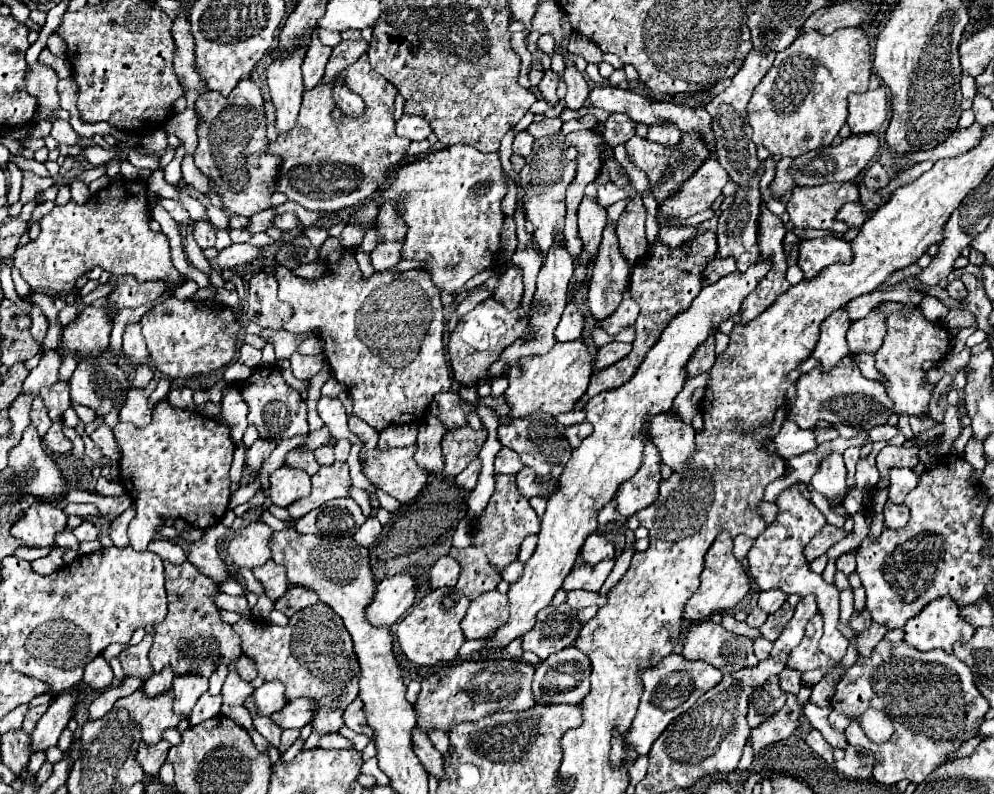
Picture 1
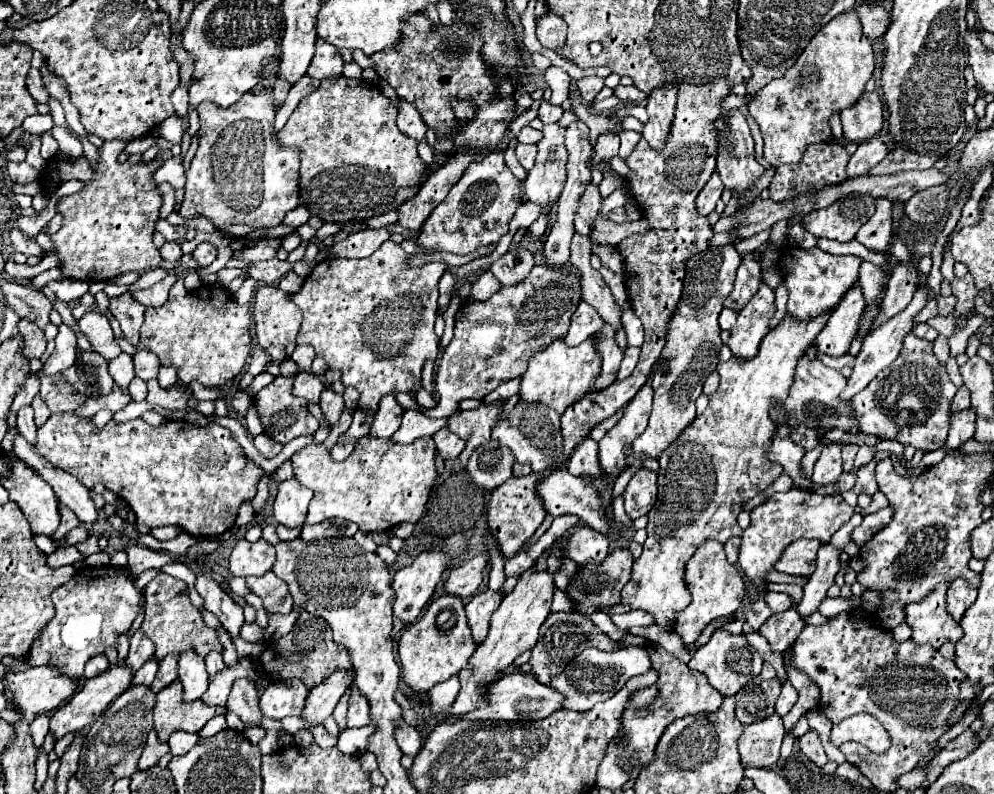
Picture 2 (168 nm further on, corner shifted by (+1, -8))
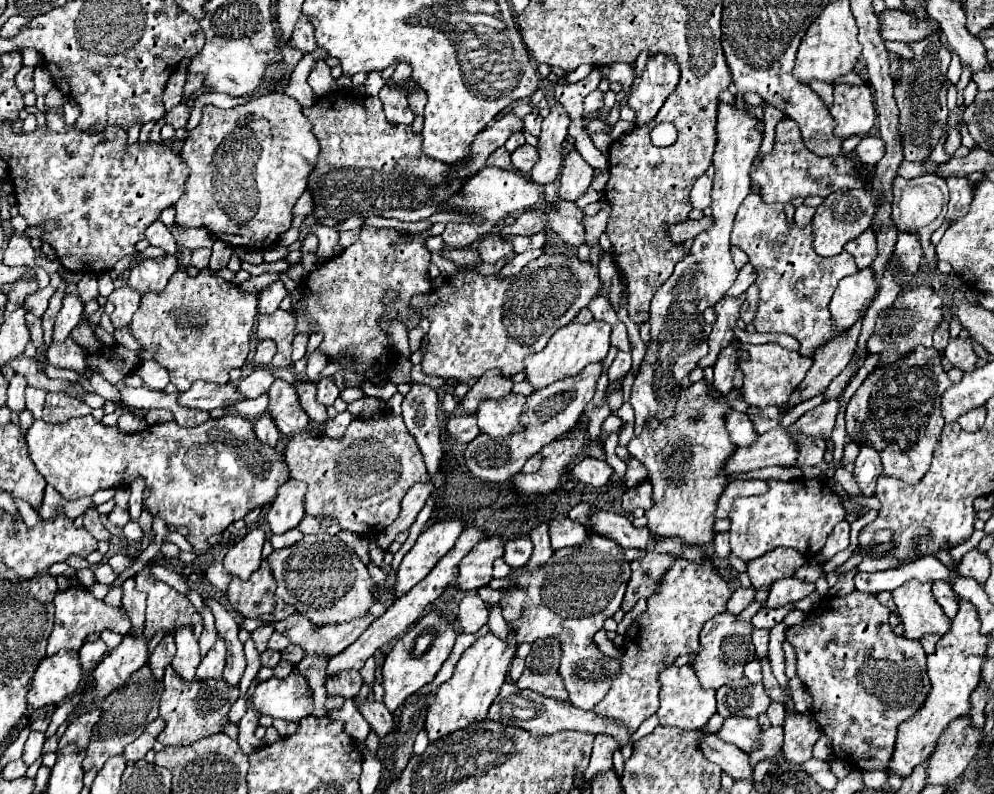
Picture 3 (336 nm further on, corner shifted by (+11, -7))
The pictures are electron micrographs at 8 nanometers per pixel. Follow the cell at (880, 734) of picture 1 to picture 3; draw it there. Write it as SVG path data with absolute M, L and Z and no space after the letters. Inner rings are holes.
M820 735L818 743L814 745L814 757L822 759L822 761L830 761L832 759L832 745L830 745L830 737L828 735Z

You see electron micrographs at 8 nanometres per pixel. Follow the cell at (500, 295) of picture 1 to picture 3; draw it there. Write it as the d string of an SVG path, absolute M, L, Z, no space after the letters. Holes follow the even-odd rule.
M486 237L478 243L478 253L480 253L480 259L494 265L498 263L500 259L506 259L506 257L512 257L514 255L514 249L510 243L506 243L502 237Z

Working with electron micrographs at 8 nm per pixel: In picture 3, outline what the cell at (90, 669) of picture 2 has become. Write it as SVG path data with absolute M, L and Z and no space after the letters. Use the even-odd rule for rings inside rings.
M94 641L94 643L84 643L82 649L78 651L78 657L80 657L80 665L82 665L82 671L88 673L92 671L98 661L106 655L106 645L104 641Z

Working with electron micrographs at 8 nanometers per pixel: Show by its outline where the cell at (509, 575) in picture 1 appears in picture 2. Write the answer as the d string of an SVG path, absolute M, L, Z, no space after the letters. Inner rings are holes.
M518 552L516 556L508 558L506 560L506 574L512 576L512 574L522 574L526 570L530 570L534 566L534 560L526 554L526 552Z

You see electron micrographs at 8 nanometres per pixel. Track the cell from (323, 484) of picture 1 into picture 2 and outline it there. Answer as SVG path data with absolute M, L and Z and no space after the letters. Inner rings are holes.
M368 434L356 442L354 452L342 462L334 462L330 456L330 450L324 444L312 442L300 448L290 460L294 468L294 478L300 484L314 490L314 498L310 502L306 522L318 524L328 518L340 518L340 520L350 520L358 524L358 528L364 532L386 532L398 526L400 522L416 524L428 502L432 482L436 480L434 454L436 454L436 446L432 436L416 438L412 444L398 444L398 442L392 442L392 438L376 438Z

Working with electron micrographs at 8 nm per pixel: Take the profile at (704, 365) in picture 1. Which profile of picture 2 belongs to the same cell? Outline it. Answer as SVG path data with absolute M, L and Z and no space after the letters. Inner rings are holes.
M726 244L720 248L708 248L696 256L692 256L686 264L684 292L680 302L668 322L668 340L660 360L668 360L668 372L652 370L652 390L654 390L654 406L650 414L648 428L632 442L634 446L634 466L626 468L616 484L612 486L613 499L624 492L630 476L640 468L640 454L648 454L658 458L664 448L680 436L680 432L692 422L696 416L694 402L702 394L702 384L718 366L718 350L722 348L718 314L722 312L722 302L732 292L736 270L740 266L740 254L734 244Z

